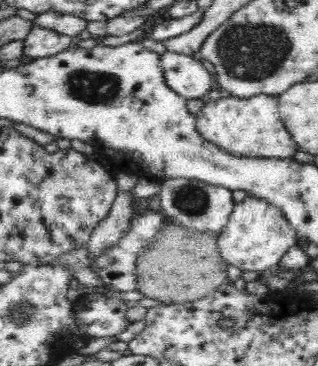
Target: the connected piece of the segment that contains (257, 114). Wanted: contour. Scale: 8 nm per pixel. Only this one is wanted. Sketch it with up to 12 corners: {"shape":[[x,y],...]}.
{"shape":[[278,97],[206,102],[198,133],[232,156],[299,148]]}

